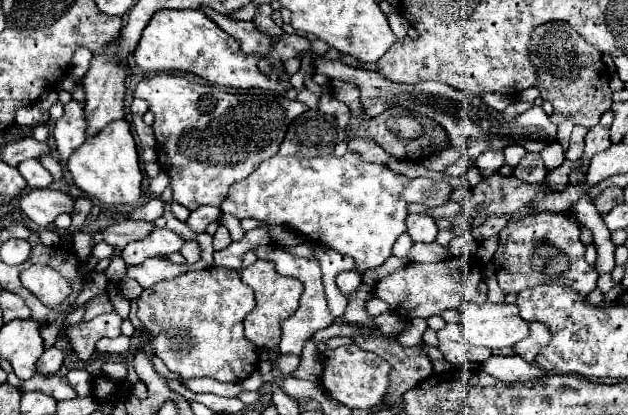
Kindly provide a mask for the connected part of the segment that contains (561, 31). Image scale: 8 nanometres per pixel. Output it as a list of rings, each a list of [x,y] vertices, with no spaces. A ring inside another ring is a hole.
[[[550,21],[534,29],[534,35],[530,35],[530,61],[534,61],[534,67],[538,69],[538,81],[534,87],[544,101],[554,105],[556,117],[570,115],[576,125],[592,129],[598,125],[600,115],[612,107],[610,87],[606,89],[608,83],[604,83],[608,77],[604,73],[602,53],[574,33],[566,21]]]

